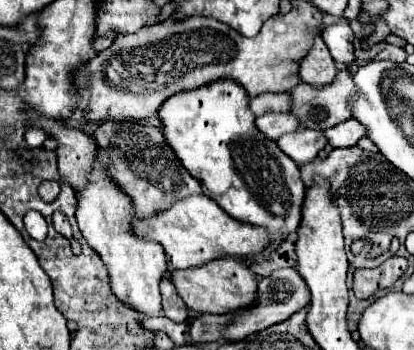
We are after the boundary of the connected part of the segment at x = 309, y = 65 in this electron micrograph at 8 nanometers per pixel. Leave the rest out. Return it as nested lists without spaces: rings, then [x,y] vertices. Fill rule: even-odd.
[[[309,29],[309,35],[313,37],[313,45],[307,51],[307,55],[299,61],[299,75],[303,81],[309,81],[313,85],[325,85],[335,79],[337,65],[333,57],[329,55],[327,45],[319,37],[317,29]]]

